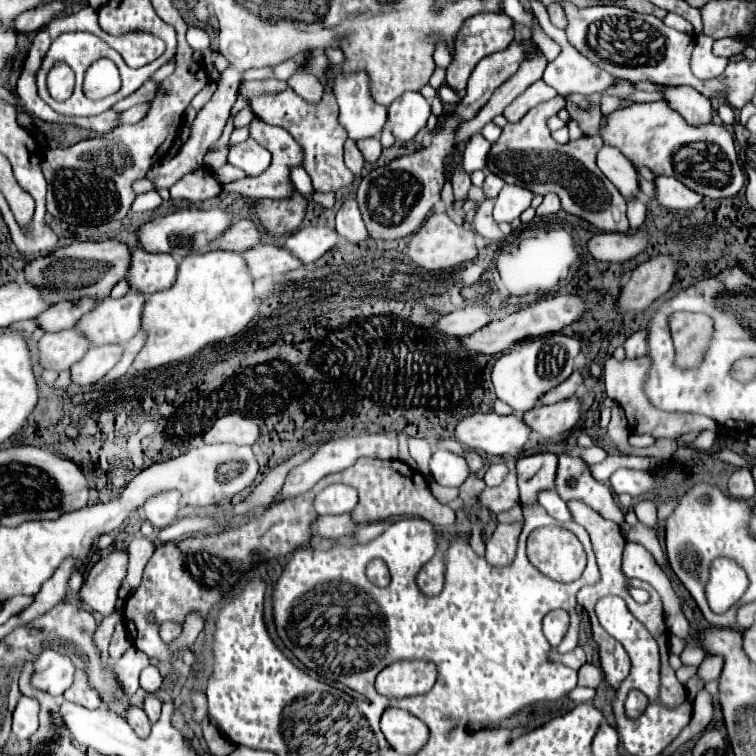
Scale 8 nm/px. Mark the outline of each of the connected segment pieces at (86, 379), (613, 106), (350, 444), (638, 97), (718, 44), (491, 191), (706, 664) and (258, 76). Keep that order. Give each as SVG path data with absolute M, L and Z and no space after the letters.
M105 344L91 348L81 362L77 362L71 368L71 378L73 384L79 386L89 386L101 380L123 356L123 346L119 344Z
M603 96L603 98L601 98L600 104L601 112L603 114L610 114L613 111L617 110L624 101L626 101L626 98L621 99L612 96Z
M357 434L357 436L343 436L343 438L337 438L337 440L331 440L331 442L323 444L311 460L307 460L305 464L293 468L287 474L285 486L283 486L283 490L281 490L281 494L277 498L283 500L289 494L303 494L317 480L321 480L323 476L327 476L331 472L345 470L347 466L351 466L361 456L373 456L373 458L381 458L381 460L397 460L399 458L399 442L397 442L395 436L385 436L385 434Z
M635 86L636 91L631 94L631 96L628 96L628 100L636 103L663 100L662 86L657 86L659 86L657 92L651 92L651 90L637 90L637 86Z
M725 38L725 40L715 40L715 44L713 44L713 52L715 52L717 56L725 56L725 58L731 58L731 56L743 52L743 50L745 50L745 46L737 46L737 42L733 42L733 40L729 40L729 38Z
M487 174L485 182L483 182L483 192L485 192L485 198L493 200L493 198L499 194L499 190L503 188L503 184L505 184L505 182L501 182L501 178L497 178L495 174Z
M711 656L711 658L703 660L697 674L703 682L711 682L711 680L717 680L721 676L721 670L723 670L723 656Z
M272 67L251 69L244 73L242 77L242 85L245 86L247 82L255 82L255 80L269 80L269 78L275 78Z

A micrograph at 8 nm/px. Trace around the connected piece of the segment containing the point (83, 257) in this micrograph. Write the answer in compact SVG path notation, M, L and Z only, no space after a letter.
M117 240L103 242L75 242L71 246L53 250L47 256L39 256L25 266L25 278L35 286L41 286L41 292L49 302L57 304L61 300L77 300L83 296L95 296L103 300L109 296L111 288L125 278L131 268L131 248Z

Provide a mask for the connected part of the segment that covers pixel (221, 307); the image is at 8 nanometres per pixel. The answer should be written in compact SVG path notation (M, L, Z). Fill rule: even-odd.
M211 250L205 254L197 254L193 258L185 258L179 262L179 274L175 284L169 290L157 292L147 298L145 302L145 314L143 314L143 330L147 330L147 342L137 354L133 368L135 370L149 370L157 368L175 360L189 358L203 350L207 344L218 344L239 334L257 314L261 304L261 298L255 296L253 290L253 278L249 274L247 262L243 260L241 252L233 250Z

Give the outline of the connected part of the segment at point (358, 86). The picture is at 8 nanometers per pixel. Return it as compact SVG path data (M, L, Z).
M365 70L359 72L351 72L351 74L337 74L331 82L333 86L329 86L329 90L333 92L333 96L337 98L339 110L341 110L341 124L345 126L345 130L349 132L349 138L353 140L361 140L361 138L371 138L377 136L387 120L387 108L383 104L377 104L371 96L371 88L369 88L369 74Z

